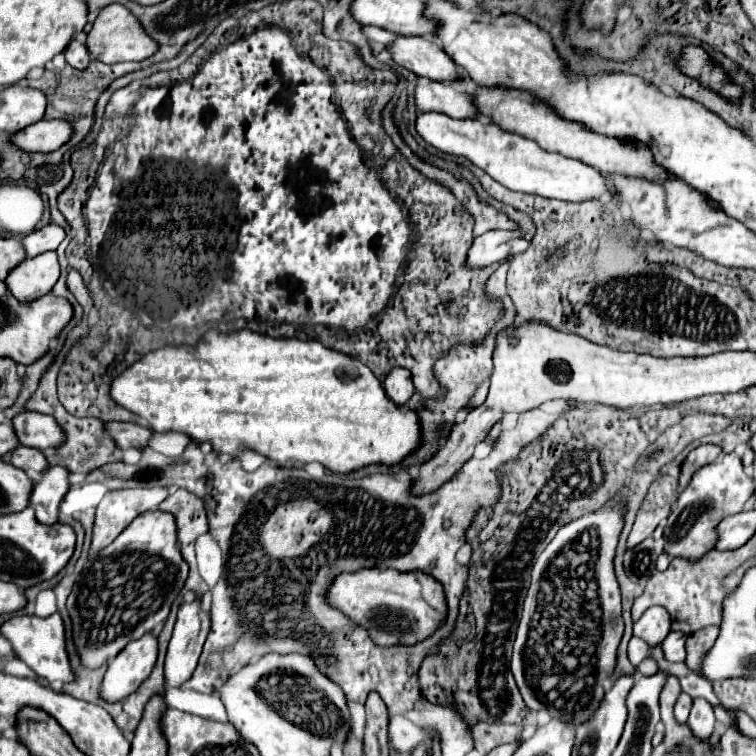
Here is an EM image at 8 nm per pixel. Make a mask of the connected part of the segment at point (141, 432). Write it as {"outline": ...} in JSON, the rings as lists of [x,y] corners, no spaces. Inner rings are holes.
{"outline":[[[113,422],[113,424],[105,424],[113,436],[113,440],[117,440],[117,446],[121,446],[123,450],[127,448],[145,448],[147,440],[153,436],[153,430],[147,426],[139,426],[133,422]]]}

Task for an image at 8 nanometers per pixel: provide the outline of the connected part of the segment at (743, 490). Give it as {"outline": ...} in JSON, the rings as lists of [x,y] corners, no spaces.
{"outline":[[[731,452],[723,454],[715,462],[707,464],[705,468],[699,468],[689,486],[681,492],[675,510],[671,510],[665,526],[665,546],[663,552],[669,558],[685,558],[689,562],[701,560],[709,550],[717,544],[717,524],[731,514],[739,514],[745,506],[745,502],[753,496],[755,484],[753,478],[745,474],[741,458]]]}

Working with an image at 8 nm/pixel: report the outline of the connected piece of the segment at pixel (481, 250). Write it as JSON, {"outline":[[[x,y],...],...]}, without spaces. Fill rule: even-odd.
{"outline":[[[491,230],[483,236],[477,236],[467,254],[467,264],[471,268],[491,266],[509,254],[509,242],[521,238],[519,230]]]}

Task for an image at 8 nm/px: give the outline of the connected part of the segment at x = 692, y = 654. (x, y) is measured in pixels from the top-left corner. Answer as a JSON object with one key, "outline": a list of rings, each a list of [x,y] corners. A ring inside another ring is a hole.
{"outline":[[[707,626],[687,638],[687,666],[693,672],[697,672],[697,660],[701,660],[701,656],[711,648],[713,640],[717,640],[717,632],[717,626]]]}

